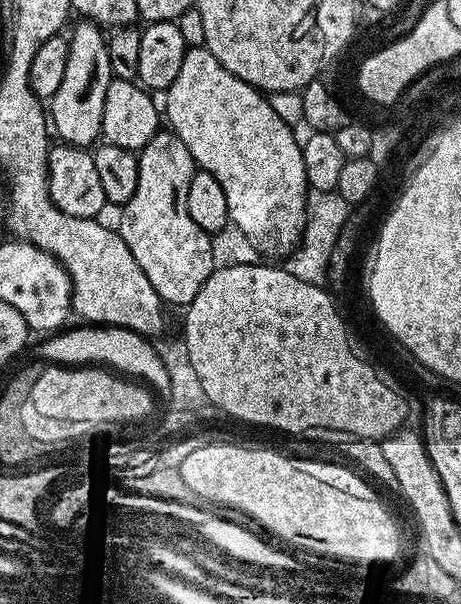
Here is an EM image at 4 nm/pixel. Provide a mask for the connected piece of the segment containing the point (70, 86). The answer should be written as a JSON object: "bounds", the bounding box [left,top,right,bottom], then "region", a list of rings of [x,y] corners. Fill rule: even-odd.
{"bounds":[47,23,114,149],"region":[[[74,23],[73,36],[68,37],[67,71],[63,74],[63,82],[59,82],[59,90],[55,90],[53,99],[48,101],[47,116],[60,143],[92,149],[102,139],[103,102],[107,99],[107,86],[114,75],[106,33],[95,24],[77,23],[81,24]]]}

